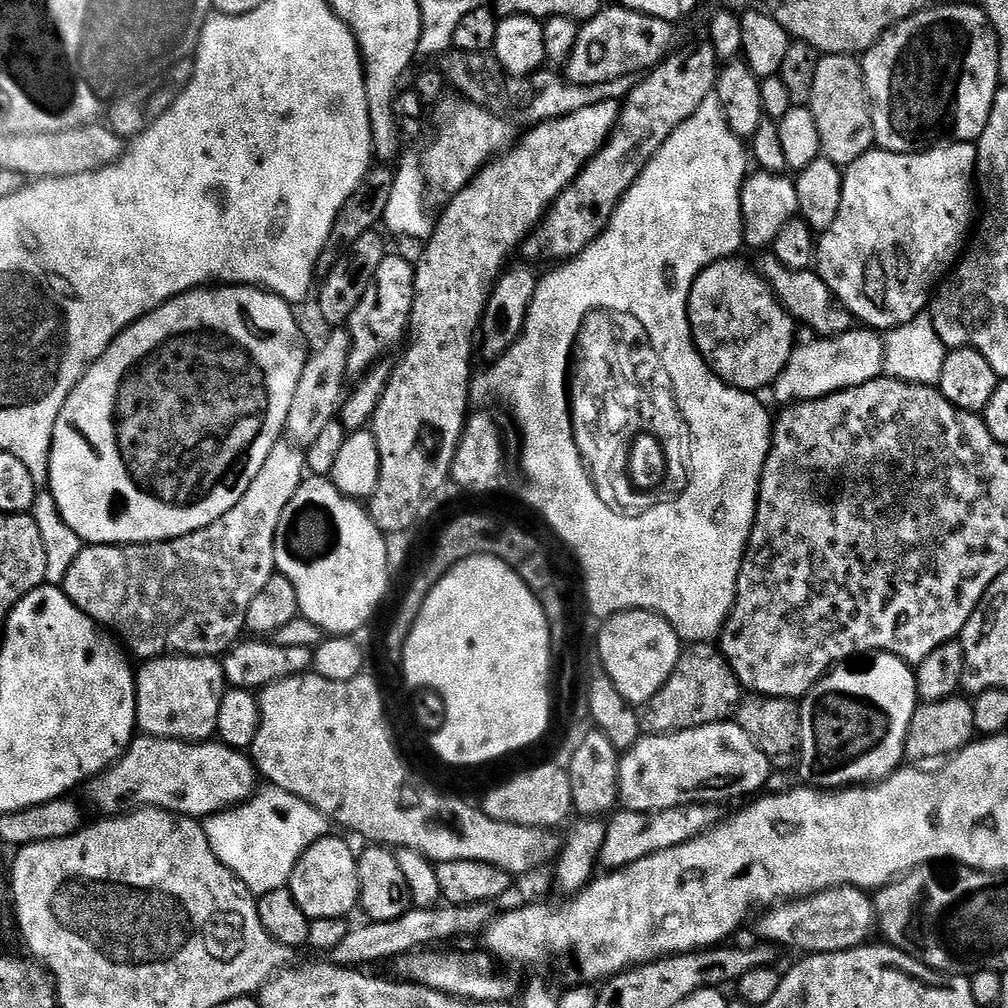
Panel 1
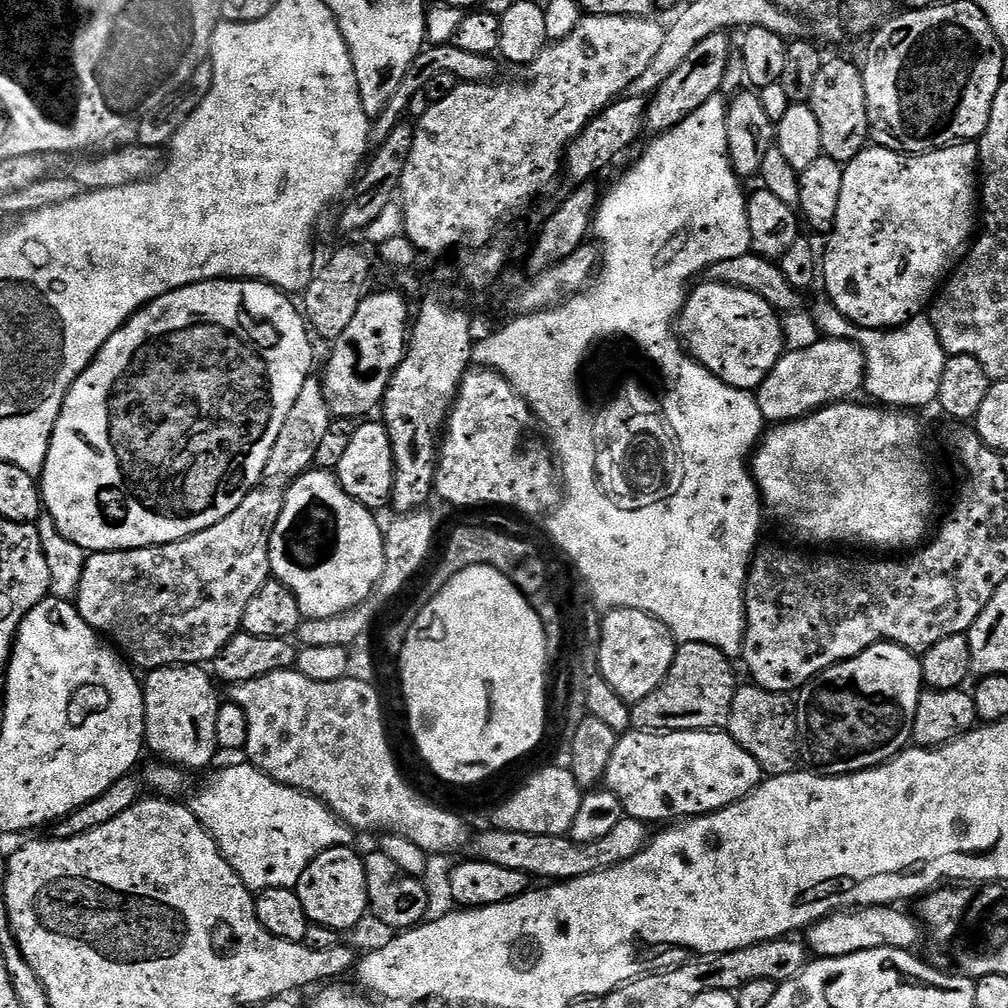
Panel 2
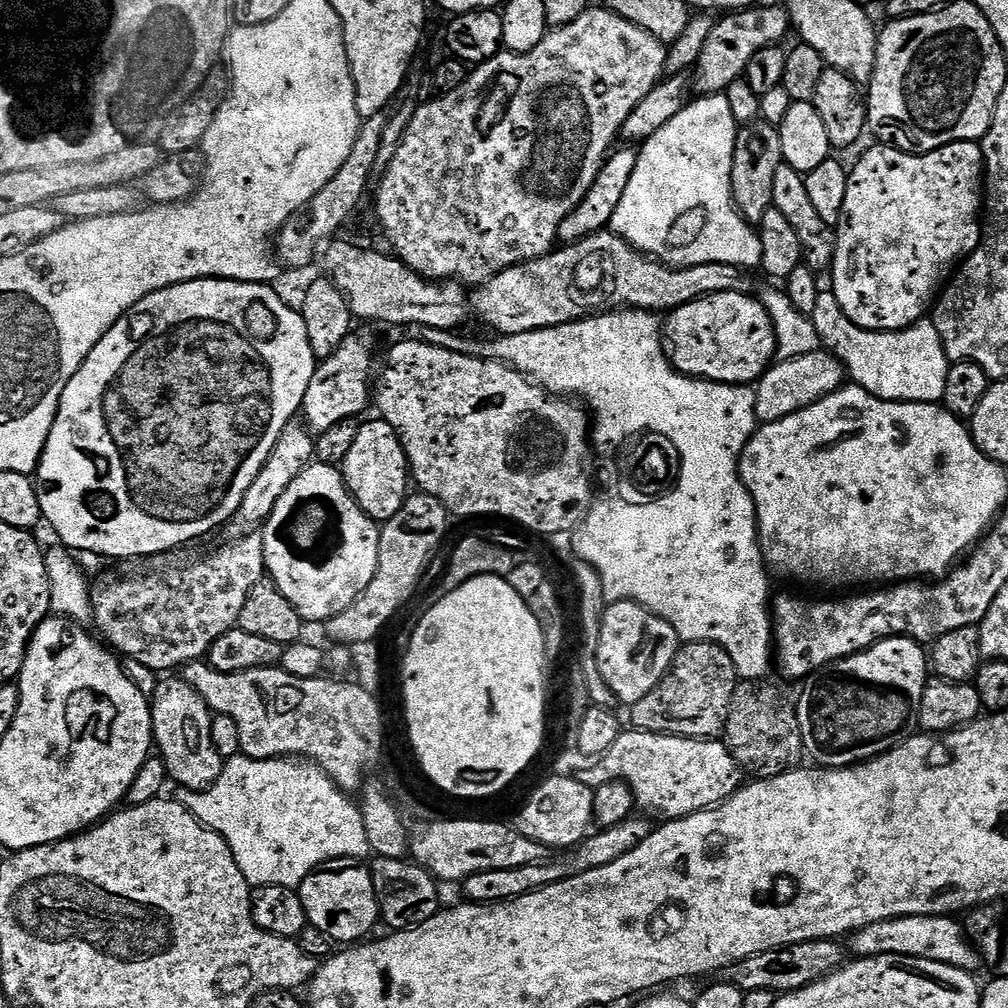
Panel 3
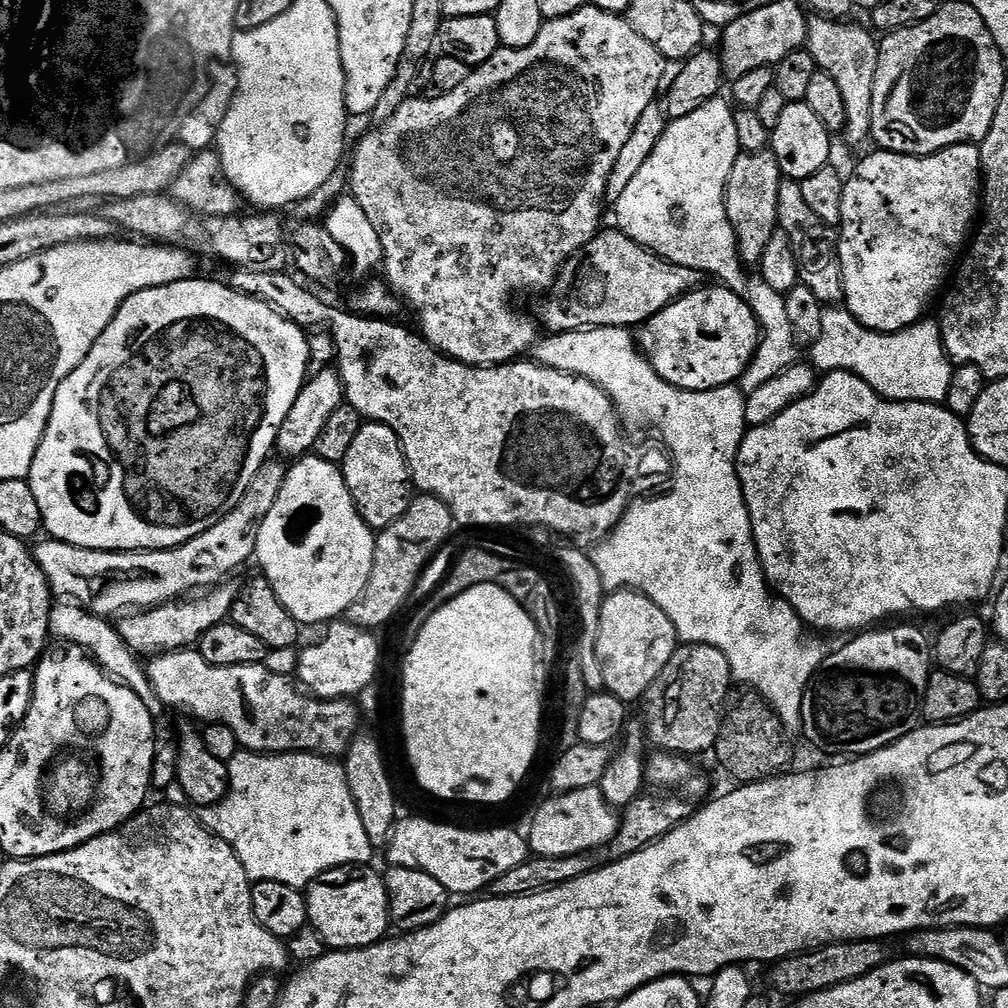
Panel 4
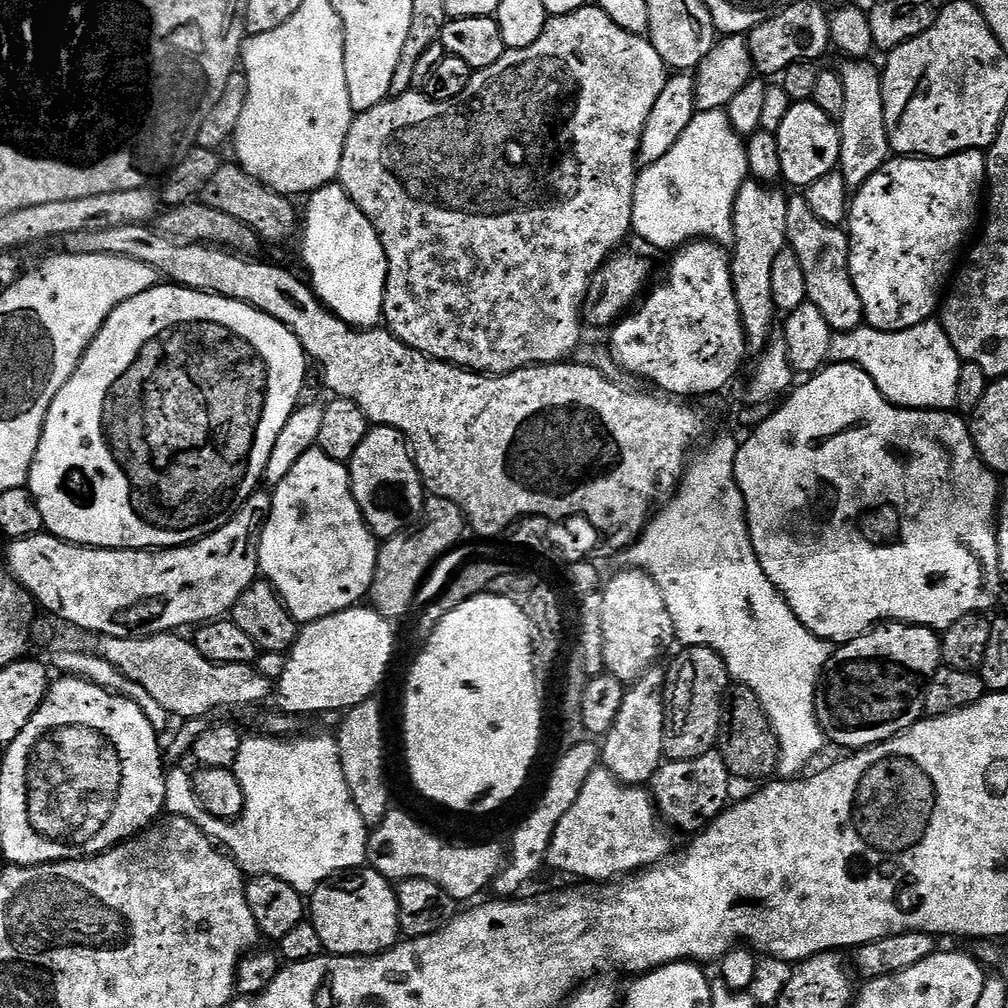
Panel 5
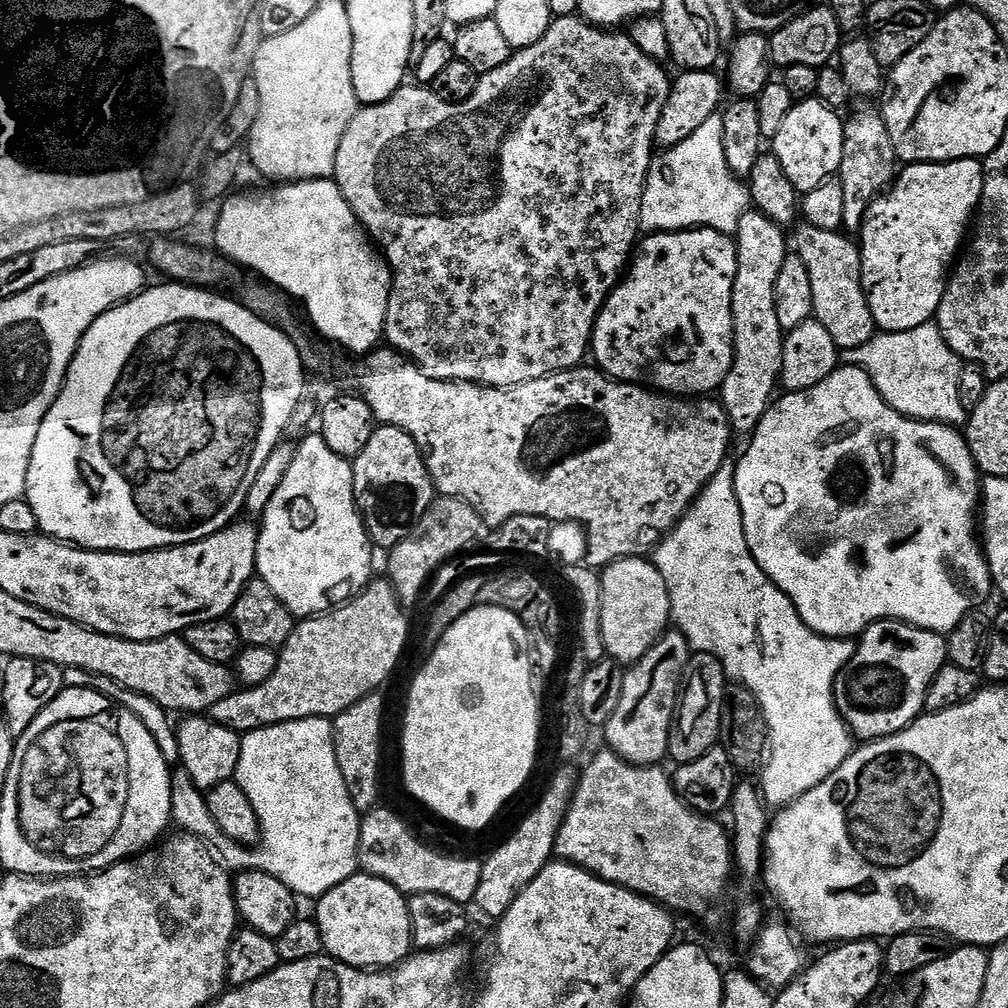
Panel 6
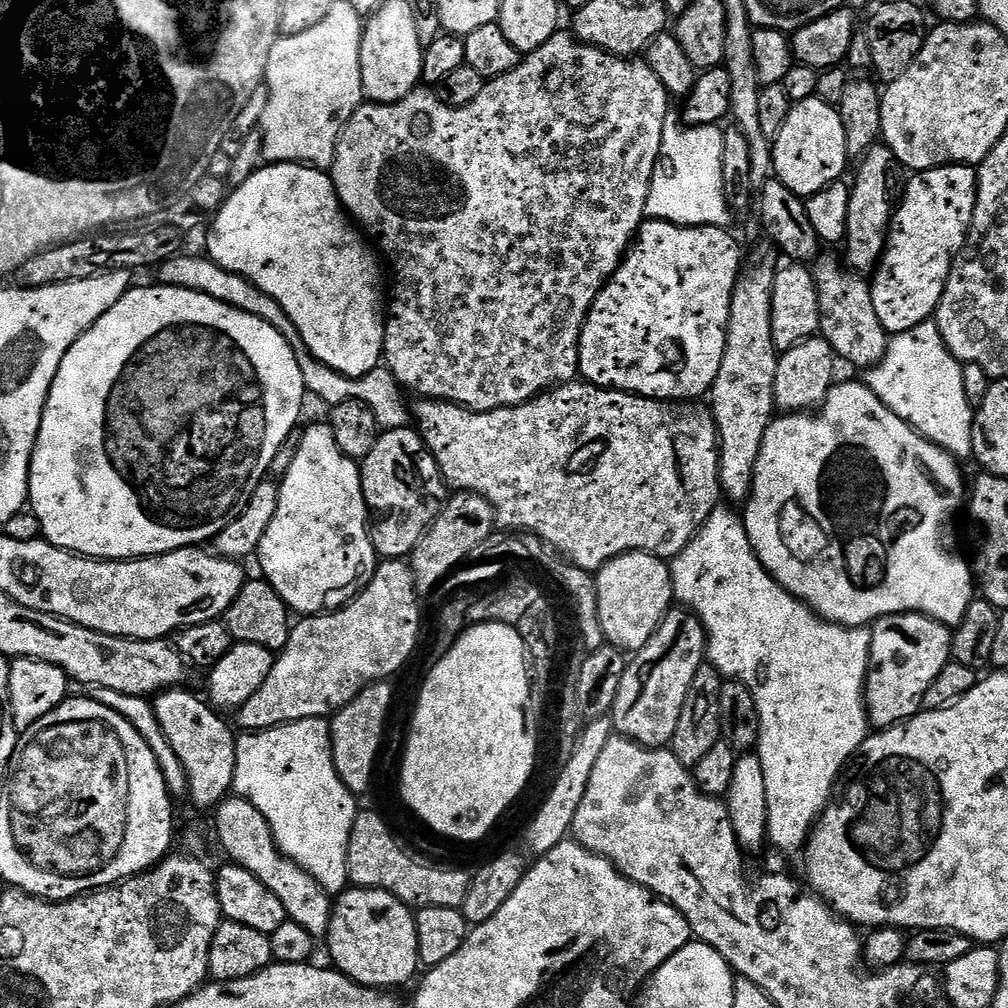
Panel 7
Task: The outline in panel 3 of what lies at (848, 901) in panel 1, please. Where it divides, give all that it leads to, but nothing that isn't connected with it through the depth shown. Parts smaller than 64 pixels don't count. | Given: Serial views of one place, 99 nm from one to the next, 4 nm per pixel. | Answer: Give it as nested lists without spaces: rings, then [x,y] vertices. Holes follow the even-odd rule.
[[[908,915],[896,919],[868,924],[859,931],[851,933],[847,949],[859,959],[880,956],[906,956],[923,958],[926,961],[942,962],[962,969],[964,972],[977,973],[982,966],[980,953],[973,948],[963,925],[951,915],[928,916]]]

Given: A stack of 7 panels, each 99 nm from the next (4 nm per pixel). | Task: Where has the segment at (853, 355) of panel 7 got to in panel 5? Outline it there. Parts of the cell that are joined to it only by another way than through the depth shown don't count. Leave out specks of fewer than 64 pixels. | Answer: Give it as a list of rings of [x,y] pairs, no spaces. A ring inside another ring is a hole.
[[[803,194],[788,196],[786,210],[787,247],[798,254],[798,262],[802,262],[802,270],[806,274],[807,303],[818,306],[819,312],[825,316],[833,333],[849,332],[865,323],[862,310],[862,298],[858,298],[858,290],[854,290],[850,278],[850,250],[848,249],[848,233],[840,228],[832,228],[822,218],[810,211]]]

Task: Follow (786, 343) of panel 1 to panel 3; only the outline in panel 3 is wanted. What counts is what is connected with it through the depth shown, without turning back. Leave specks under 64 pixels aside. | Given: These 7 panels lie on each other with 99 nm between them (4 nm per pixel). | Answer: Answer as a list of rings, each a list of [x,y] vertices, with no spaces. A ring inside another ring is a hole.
[[[742,292],[714,294],[667,313],[662,324],[662,339],[673,368],[684,376],[713,380],[716,384],[748,386],[758,381],[773,363],[772,355],[776,352],[778,333],[763,303],[754,297],[755,295]]]

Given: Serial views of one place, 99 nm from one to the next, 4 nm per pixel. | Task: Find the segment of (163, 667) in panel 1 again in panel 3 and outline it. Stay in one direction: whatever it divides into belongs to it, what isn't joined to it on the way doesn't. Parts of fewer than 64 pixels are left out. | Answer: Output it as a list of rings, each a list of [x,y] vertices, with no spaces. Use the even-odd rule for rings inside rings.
[[[172,678],[161,679],[157,683],[156,693],[150,697],[154,748],[165,764],[167,775],[173,781],[176,779],[175,783],[179,787],[202,792],[214,782],[218,782],[218,774],[222,774],[224,769],[224,760],[218,754],[218,750],[212,748],[212,739],[210,738],[210,726],[214,713],[202,698],[202,694],[198,694],[198,690],[194,690],[194,686],[190,686],[183,678],[168,679]]]

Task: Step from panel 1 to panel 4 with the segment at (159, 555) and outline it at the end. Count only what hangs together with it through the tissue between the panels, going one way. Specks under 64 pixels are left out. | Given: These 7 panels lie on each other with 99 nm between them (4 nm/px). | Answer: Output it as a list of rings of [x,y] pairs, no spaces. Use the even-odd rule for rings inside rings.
[[[221,582],[195,598],[172,600],[168,604],[159,604],[157,608],[125,615],[119,621],[118,627],[126,646],[130,646],[133,652],[144,658],[159,656],[161,652],[191,648],[199,645],[206,630],[225,623],[231,617],[237,591],[237,585],[232,585],[232,582]]]

